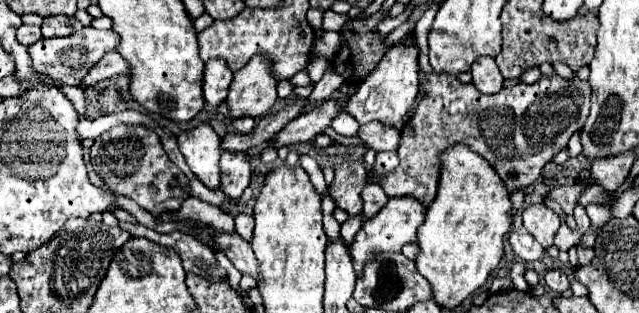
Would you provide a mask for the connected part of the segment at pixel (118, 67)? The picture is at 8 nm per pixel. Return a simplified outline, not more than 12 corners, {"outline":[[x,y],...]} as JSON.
{"outline":[[118,52],[106,54],[82,80],[94,86],[114,74],[130,74],[130,64]]}

